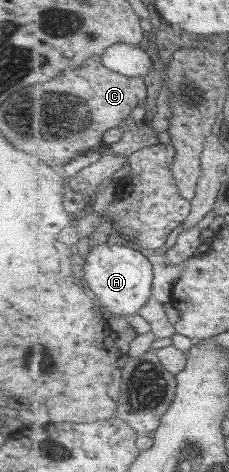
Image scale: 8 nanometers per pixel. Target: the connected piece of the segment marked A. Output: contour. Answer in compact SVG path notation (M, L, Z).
M98 245L82 264L81 271L86 285L113 315L122 315L129 319L147 305L152 295L154 269L150 259L140 249L124 245Z

